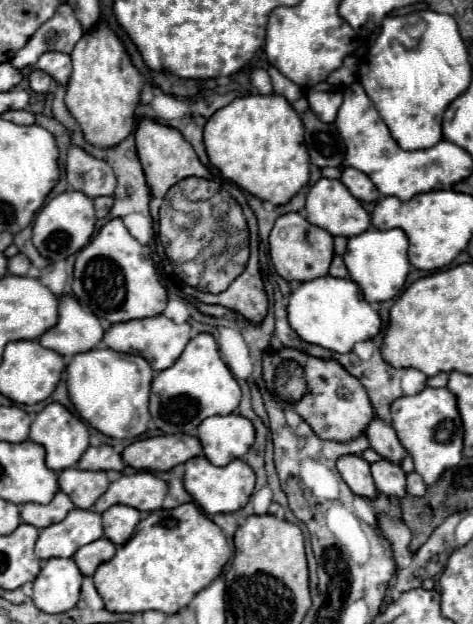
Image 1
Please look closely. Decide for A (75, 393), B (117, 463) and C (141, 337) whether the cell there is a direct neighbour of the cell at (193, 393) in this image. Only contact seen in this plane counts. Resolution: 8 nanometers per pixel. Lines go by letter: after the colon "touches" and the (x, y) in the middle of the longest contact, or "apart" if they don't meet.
A: touches (149, 398)
B: apart
C: touches (177, 358)

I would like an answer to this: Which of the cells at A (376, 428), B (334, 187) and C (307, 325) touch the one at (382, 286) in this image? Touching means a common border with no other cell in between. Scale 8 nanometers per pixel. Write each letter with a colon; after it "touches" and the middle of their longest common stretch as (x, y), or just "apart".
A: apart
B: touches (360, 233)
C: touches (362, 291)

